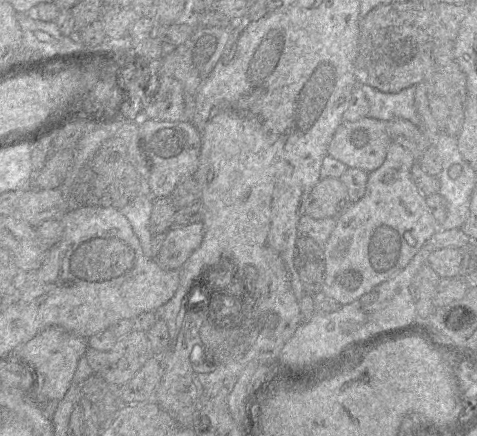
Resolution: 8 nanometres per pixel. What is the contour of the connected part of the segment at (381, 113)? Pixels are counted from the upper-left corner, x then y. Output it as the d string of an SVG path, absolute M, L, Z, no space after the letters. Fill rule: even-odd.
M358 85L368 103L368 117L390 122L401 118L421 129L421 122L415 106L415 87L410 86L398 93L384 93L369 85Z

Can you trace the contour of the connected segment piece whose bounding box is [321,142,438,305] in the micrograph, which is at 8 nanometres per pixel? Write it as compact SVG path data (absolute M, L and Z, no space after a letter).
M391 142L383 164L368 173L364 196L349 206L336 218L336 226L323 245L325 256L325 276L321 294L346 305L370 292L374 287L393 277L404 269L415 254L438 230L425 200L411 176L411 168L416 162L414 156L404 147Z

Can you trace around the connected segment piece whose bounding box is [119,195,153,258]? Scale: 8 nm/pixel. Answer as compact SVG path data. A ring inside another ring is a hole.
M138 195L129 204L119 209L128 219L135 235L140 241L141 248L146 257L152 257L149 220L153 206L151 195Z

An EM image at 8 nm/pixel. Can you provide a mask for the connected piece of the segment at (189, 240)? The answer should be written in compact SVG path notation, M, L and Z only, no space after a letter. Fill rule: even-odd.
M202 222L170 227L157 255L157 263L166 270L180 270L192 252L200 246L203 236Z

